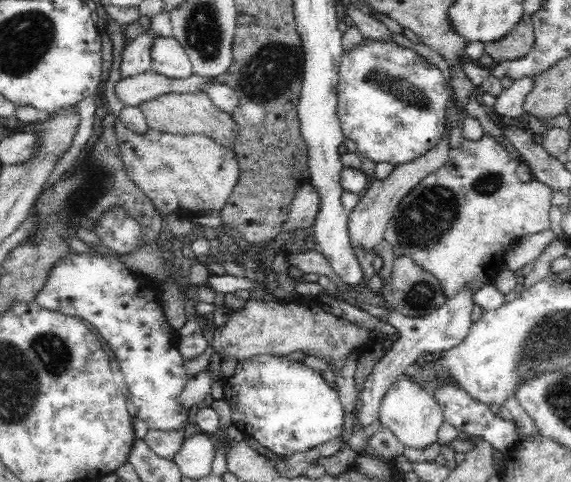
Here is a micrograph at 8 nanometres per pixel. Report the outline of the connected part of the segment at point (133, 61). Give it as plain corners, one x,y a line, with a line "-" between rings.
141,33
133,43
127,43
127,49
123,51
123,61
119,67
121,81
135,77
139,73
151,71
151,47
153,41
157,39
155,33

